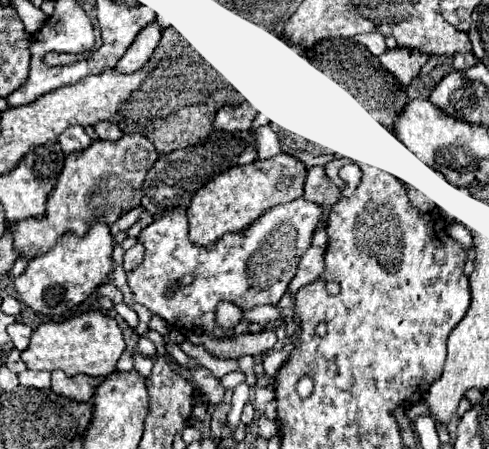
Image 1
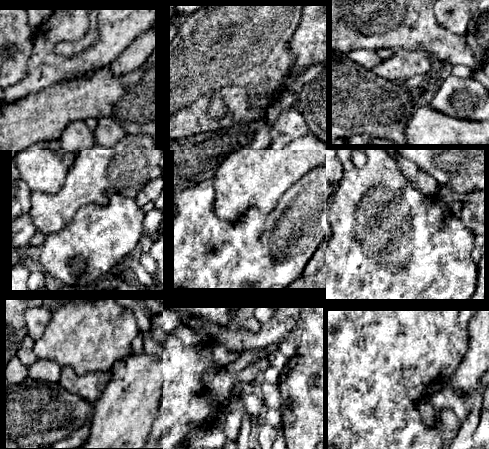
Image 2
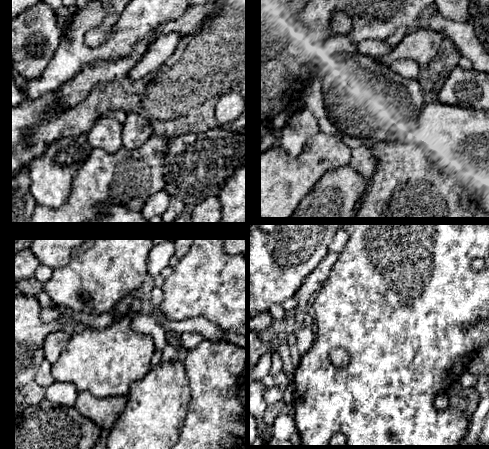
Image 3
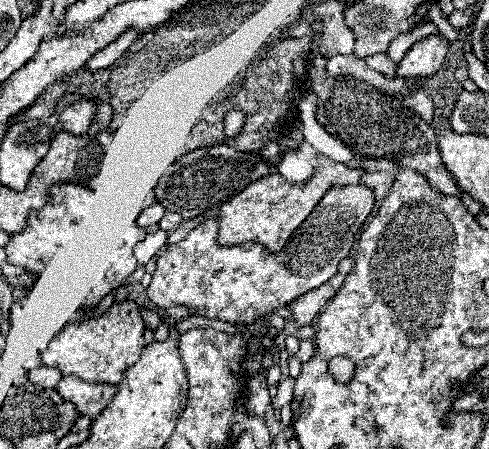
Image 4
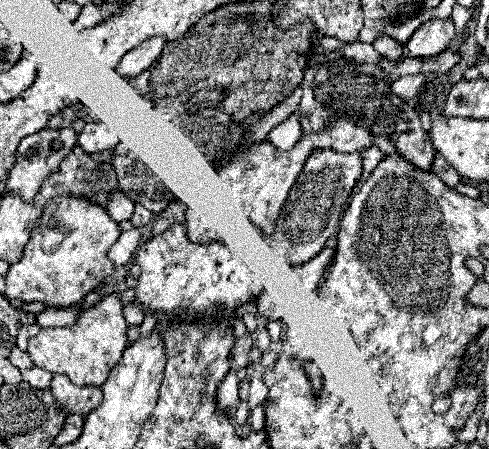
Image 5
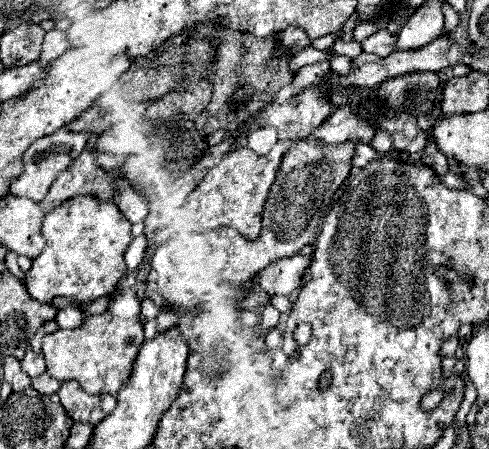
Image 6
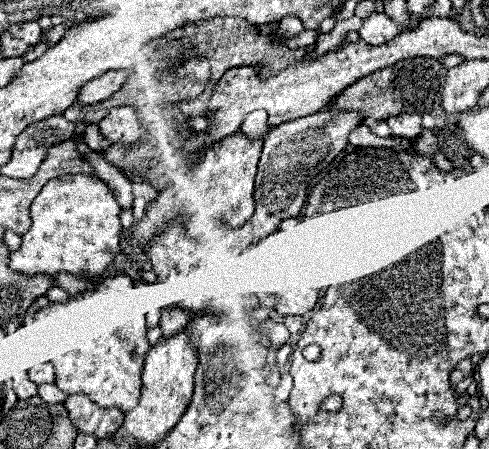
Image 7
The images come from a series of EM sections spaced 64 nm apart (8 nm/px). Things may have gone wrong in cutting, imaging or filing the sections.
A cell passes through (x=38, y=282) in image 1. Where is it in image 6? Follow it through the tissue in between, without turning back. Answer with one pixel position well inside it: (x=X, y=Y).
(x=86, y=239)

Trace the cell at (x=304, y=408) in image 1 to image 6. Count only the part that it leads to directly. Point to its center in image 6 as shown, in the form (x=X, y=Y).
(x=378, y=315)

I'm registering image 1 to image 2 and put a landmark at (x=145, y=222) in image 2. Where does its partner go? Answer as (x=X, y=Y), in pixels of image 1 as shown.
(x=119, y=253)

